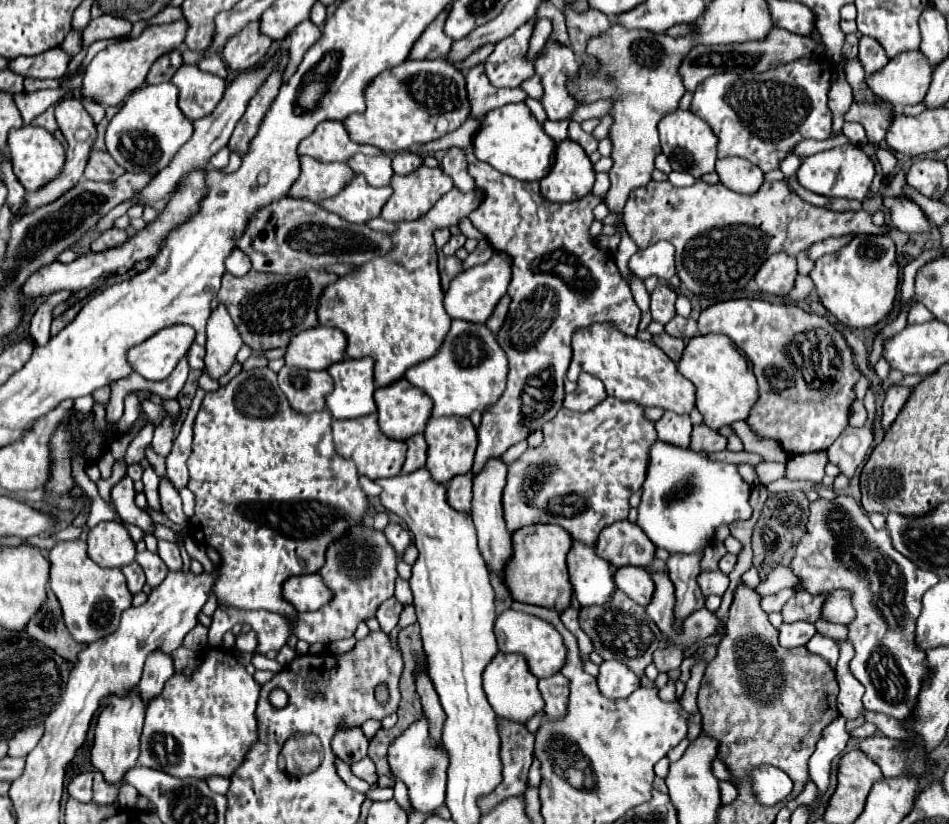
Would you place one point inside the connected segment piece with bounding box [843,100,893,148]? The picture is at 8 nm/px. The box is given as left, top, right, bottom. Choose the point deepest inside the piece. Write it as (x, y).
(874, 119)

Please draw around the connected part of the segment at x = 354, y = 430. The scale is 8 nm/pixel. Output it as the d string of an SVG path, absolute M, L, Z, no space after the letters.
M363 416L363 418L353 418L353 420L333 420L333 442L335 450L341 458L353 460L357 464L359 474L375 480L383 476L397 476L401 472L401 466L405 462L405 442L397 442L387 438L381 428L377 426L377 416Z

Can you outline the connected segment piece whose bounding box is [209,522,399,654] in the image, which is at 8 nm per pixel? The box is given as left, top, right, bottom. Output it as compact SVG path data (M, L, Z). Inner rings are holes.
M357 522L347 528L347 532L333 540L327 546L325 552L325 564L319 570L319 576L323 578L325 586L333 592L333 598L321 606L315 612L297 612L297 616L291 620L283 614L275 612L243 612L243 610L229 610L229 608L217 608L213 616L213 624L209 628L211 642L221 642L223 634L233 624L247 624L257 632L259 646L257 654L277 652L281 646L287 644L287 638L293 634L299 640L305 640L309 644L313 642L335 642L343 638L351 638L357 630L359 622L365 622L375 616L381 602L393 596L393 584L397 574L397 552L387 542L385 534L381 530L375 530L367 522Z

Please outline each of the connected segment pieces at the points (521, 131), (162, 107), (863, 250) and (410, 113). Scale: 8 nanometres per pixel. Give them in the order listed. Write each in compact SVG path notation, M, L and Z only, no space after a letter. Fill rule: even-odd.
M521 102L521 104L509 104L487 112L481 130L473 138L473 150L479 160L491 164L495 170L509 174L517 180L533 182L549 174L555 160L557 142L553 142L553 138L545 134L543 126L529 112L525 102Z
M171 82L149 86L149 90L133 92L123 108L113 116L105 132L107 152L127 172L149 172L163 170L173 160L175 152L191 138L193 122L177 106L177 86Z
M859 234L849 244L833 254L825 254L815 262L811 280L815 282L819 302L845 326L869 328L883 320L891 310L897 296L897 260L895 244L885 234Z
M405 60L399 68L385 70L385 74L379 74L371 84L369 90L365 90L367 110L361 114L355 114L353 118L345 120L345 128L349 134L353 134L355 142L377 146L381 152L401 152L409 150L415 144L427 144L431 140L437 140L453 130L457 130L471 112L469 94L465 88L465 76L461 70L451 66L445 60Z

